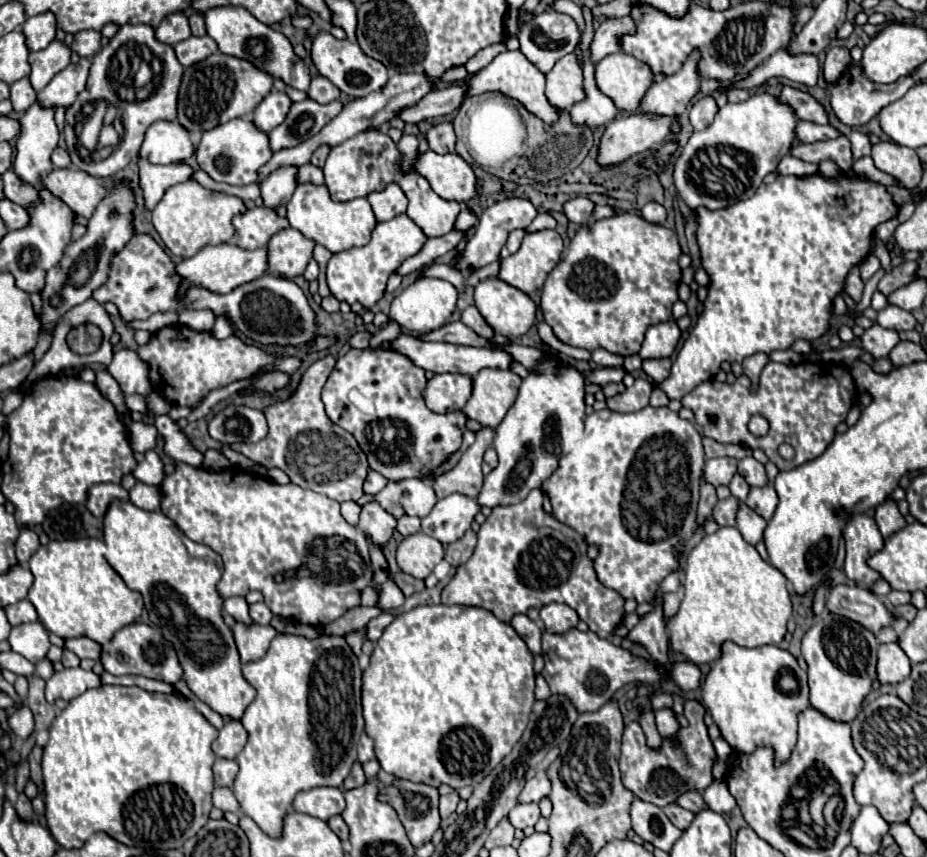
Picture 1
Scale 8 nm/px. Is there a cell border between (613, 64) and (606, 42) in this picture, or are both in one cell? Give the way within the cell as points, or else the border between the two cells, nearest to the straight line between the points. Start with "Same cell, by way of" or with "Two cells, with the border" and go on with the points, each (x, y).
Two cells, with the border (596, 63), (599, 63), (602, 59), (604, 59), (604, 57), (607, 57), (612, 53), (621, 52)

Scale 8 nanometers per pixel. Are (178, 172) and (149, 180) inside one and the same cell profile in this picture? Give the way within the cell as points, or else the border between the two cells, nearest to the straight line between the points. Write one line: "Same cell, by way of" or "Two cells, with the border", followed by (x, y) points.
Same cell, by way of (163, 170)

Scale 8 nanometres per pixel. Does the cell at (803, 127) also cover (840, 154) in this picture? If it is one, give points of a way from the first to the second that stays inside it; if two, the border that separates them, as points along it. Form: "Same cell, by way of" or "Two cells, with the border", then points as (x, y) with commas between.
Two cells, with the border (800, 143), (812, 144), (820, 141), (829, 141), (832, 139), (837, 139), (838, 137), (841, 137), (843, 134)

